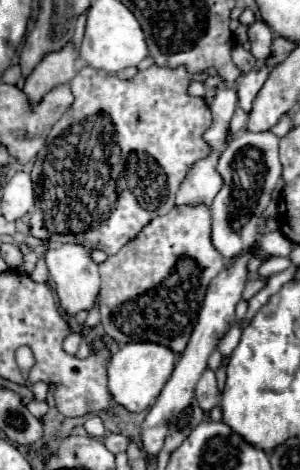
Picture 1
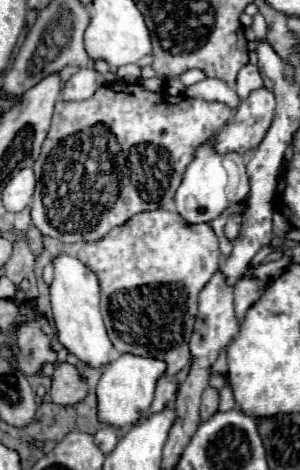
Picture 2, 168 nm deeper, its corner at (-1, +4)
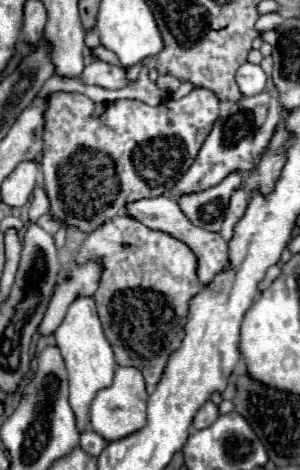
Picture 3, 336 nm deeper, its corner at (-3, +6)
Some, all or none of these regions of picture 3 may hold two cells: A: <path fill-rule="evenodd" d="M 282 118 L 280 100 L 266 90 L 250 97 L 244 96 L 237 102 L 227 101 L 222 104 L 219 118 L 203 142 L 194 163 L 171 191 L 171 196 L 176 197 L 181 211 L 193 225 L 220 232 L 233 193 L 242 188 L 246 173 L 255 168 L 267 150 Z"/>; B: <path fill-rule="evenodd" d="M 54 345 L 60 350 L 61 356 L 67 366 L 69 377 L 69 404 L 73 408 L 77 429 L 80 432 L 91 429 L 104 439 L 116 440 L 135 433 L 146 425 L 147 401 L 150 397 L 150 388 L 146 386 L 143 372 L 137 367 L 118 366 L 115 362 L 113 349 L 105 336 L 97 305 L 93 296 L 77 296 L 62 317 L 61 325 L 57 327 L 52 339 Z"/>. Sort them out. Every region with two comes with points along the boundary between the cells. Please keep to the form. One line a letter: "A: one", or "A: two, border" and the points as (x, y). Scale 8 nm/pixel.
A: two, border (245, 174), (240, 170), (234, 169), (215, 184), (196, 191), (184, 192), (176, 197)
B: two, border (117, 365), (114, 368), (110, 384), (103, 387), (90, 402), (88, 410), (90, 428)

